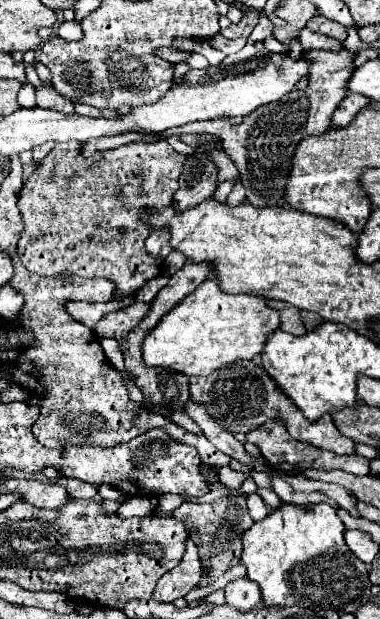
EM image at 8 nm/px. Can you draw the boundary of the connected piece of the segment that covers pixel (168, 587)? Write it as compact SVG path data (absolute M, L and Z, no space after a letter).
M188 539L186 553L184 553L180 565L174 567L168 575L160 577L160 581L156 583L152 599L172 603L174 599L184 597L190 589L194 589L196 583L200 581L200 575L202 575L202 567L200 567L196 545Z

